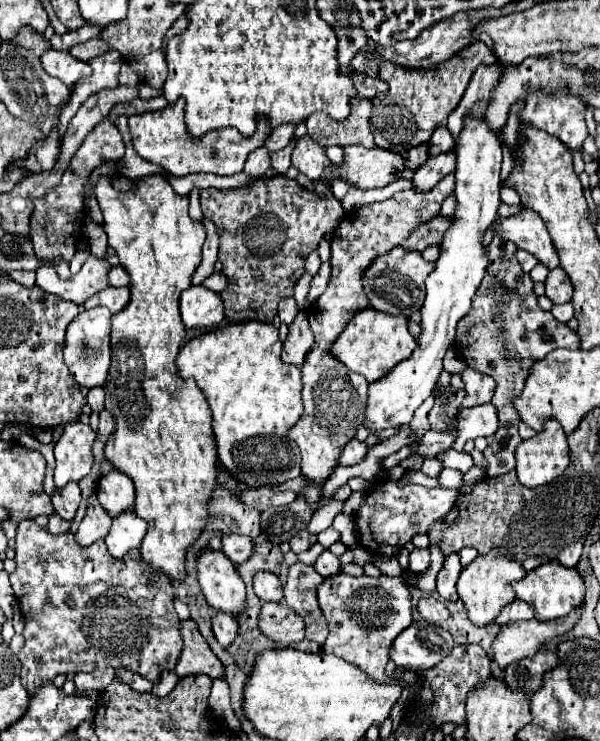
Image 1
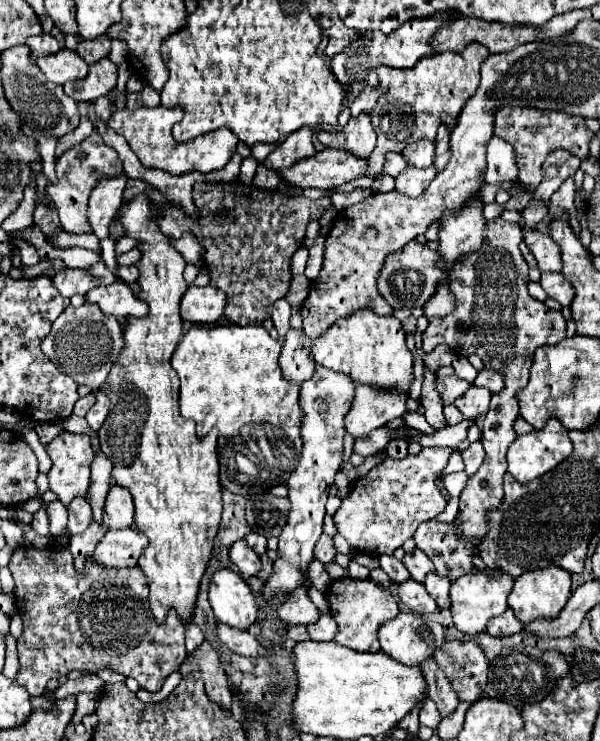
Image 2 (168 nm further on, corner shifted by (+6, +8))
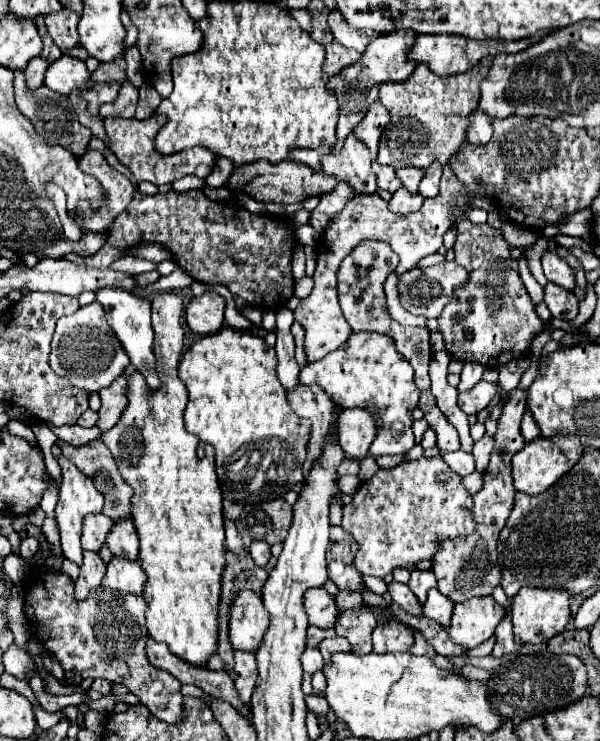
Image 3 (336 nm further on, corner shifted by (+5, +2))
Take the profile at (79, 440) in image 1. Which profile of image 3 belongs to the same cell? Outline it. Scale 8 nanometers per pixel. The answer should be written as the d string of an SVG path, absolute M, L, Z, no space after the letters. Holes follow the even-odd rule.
M59 456L57 458L61 464L61 472L63 472L63 482L61 482L61 490L59 490L59 502L55 508L55 520L57 520L57 528L61 532L61 546L63 546L63 554L67 560L75 562L77 566L81 566L83 562L83 548L81 548L81 522L85 518L85 514L95 514L103 510L103 496L101 492L95 488L93 480L89 480L87 476L83 476L77 466L73 466L67 458Z

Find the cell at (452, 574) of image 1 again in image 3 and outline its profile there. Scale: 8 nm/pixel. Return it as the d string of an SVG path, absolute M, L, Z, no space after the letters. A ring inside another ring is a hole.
M437 588L429 590L429 598L423 604L423 616L431 618L431 620L439 622L443 628L447 628L449 620L451 620L451 612L453 612L453 602L447 596L443 596Z

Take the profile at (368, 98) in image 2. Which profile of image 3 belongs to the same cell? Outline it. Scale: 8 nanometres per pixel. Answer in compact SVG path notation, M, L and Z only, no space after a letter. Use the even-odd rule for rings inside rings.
M377 100L369 112L365 114L365 118L361 120L361 124L355 128L355 136L365 142L365 146L369 148L369 152L373 154L373 162L377 158L377 150L379 150L379 140L383 130L389 124L389 112L385 110L385 106L381 106L381 102Z

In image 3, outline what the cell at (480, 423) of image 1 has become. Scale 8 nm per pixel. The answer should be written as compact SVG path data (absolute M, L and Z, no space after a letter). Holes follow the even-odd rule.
M481 380L471 390L459 392L459 406L461 406L461 410L465 414L475 414L475 412L487 408L495 394L497 394L495 386L489 384L489 382L485 382L485 380Z

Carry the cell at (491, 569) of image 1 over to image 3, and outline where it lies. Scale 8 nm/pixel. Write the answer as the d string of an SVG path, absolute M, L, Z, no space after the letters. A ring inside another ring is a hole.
M491 596L471 598L465 604L455 604L449 624L449 638L465 650L471 650L489 640L503 618L505 608Z

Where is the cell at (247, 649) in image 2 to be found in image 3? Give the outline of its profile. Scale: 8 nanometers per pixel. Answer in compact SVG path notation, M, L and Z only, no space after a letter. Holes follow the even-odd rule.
M235 650L235 668L231 672L233 686L239 692L239 700L249 706L251 694L255 688L257 680L257 664L255 664L255 654L247 654L241 650Z

